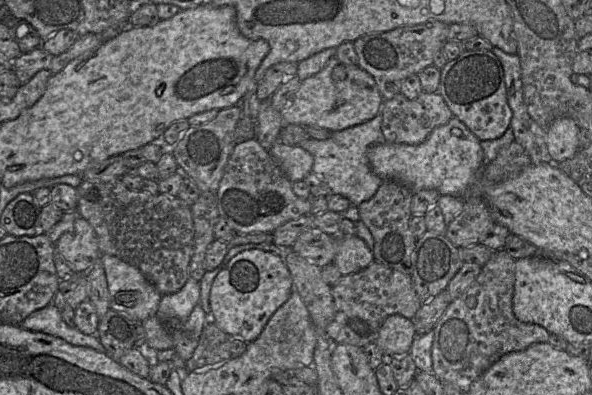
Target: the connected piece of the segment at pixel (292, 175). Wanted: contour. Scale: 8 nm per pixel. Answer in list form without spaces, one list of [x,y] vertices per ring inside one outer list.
[[[277,140],[270,154],[292,183],[303,180],[312,172],[313,156],[298,145],[289,146]]]

